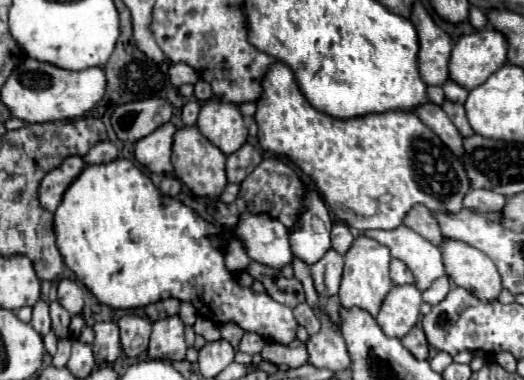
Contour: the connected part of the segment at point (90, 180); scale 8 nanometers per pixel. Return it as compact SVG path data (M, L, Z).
M116 159L106 165L88 165L64 193L60 207L54 213L56 245L68 269L84 283L92 295L112 309L140 309L160 297L176 297L178 301L192 303L198 313L214 323L236 323L240 329L258 333L266 341L290 345L296 339L296 319L292 309L272 301L268 293L254 293L242 287L224 265L224 235L222 231L204 221L196 211L182 201L162 195L150 177L135 162Z

